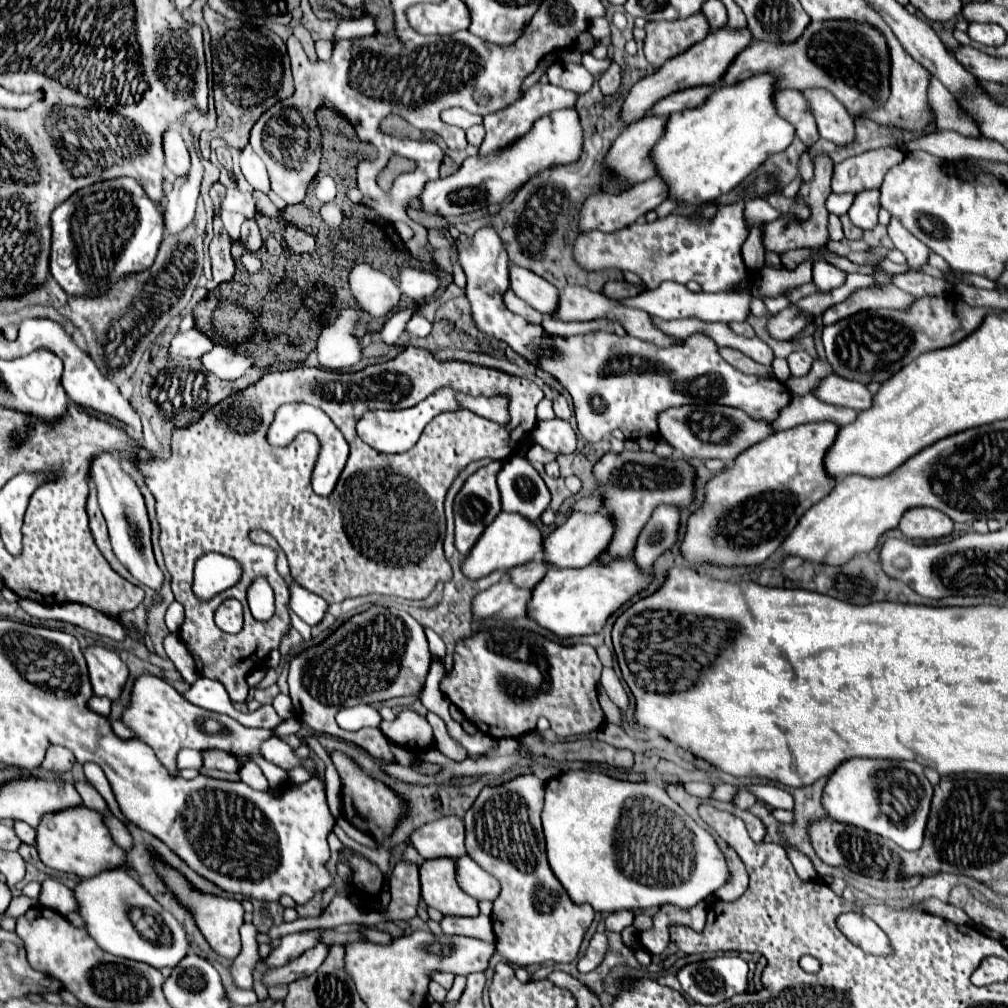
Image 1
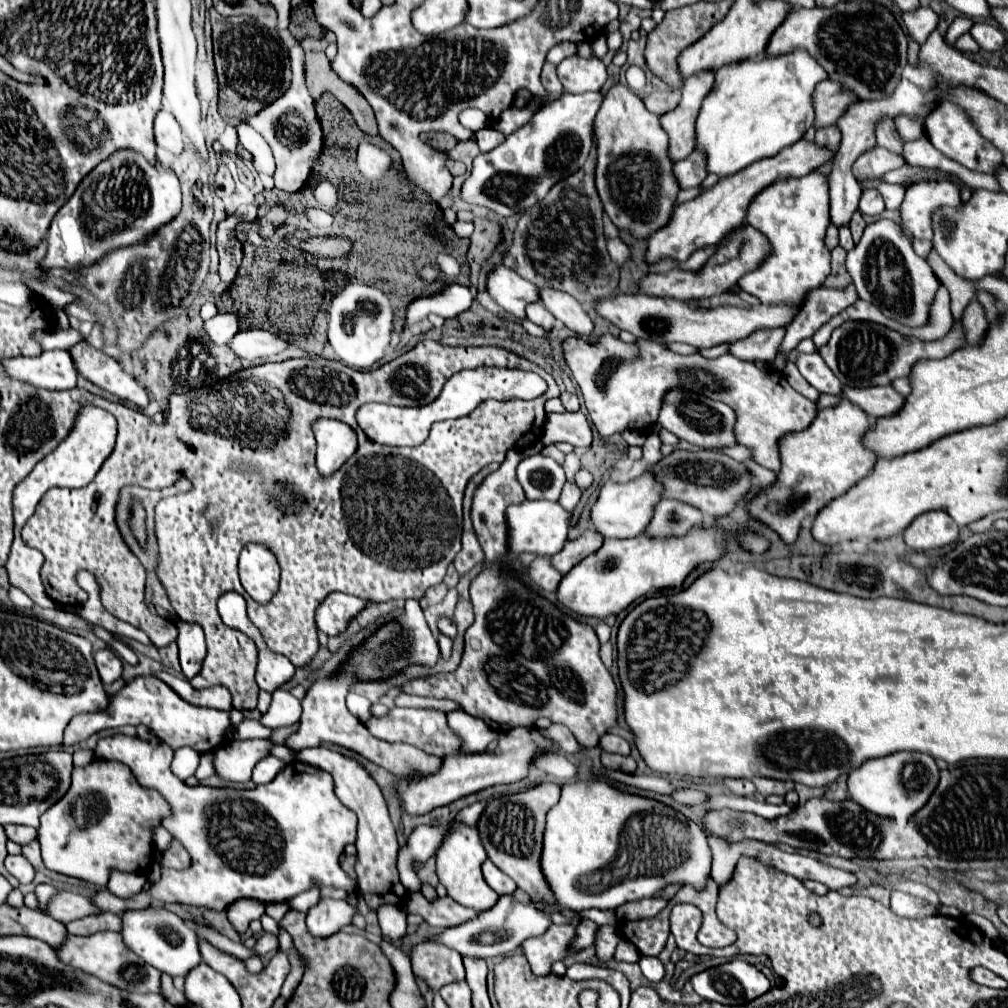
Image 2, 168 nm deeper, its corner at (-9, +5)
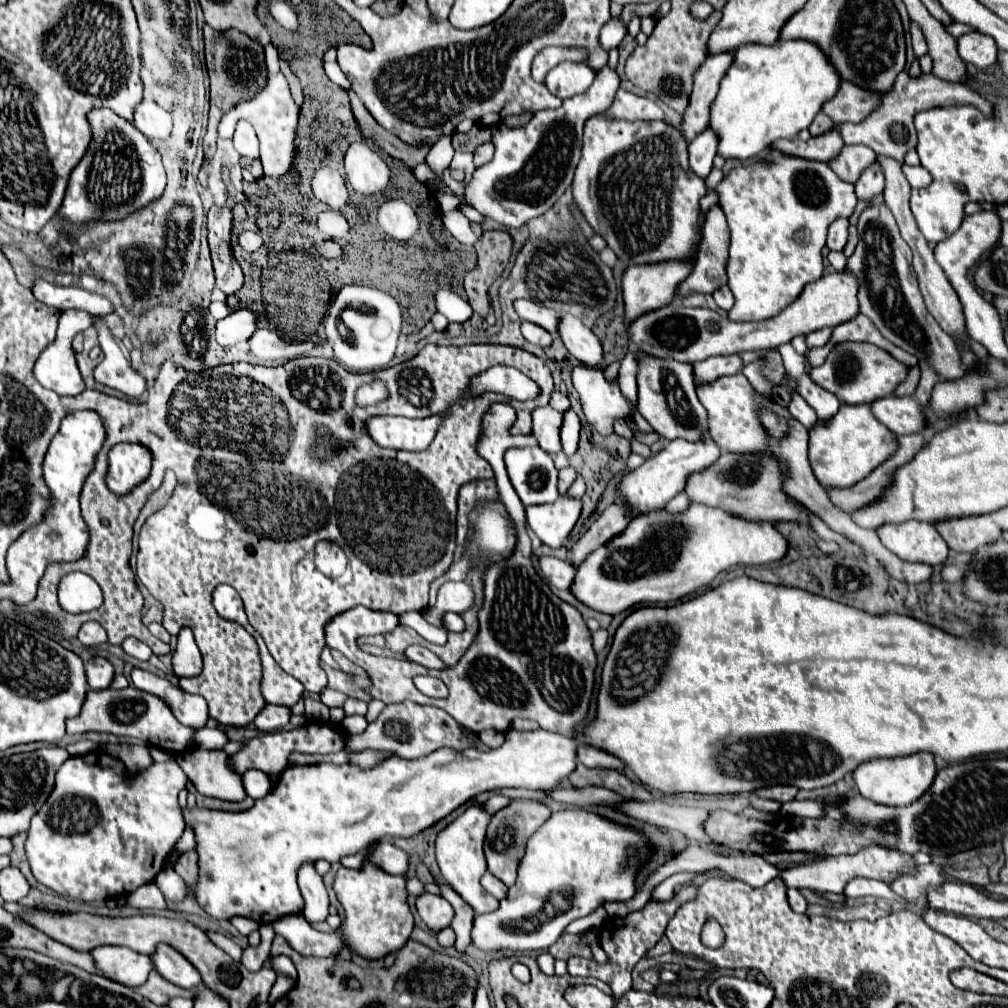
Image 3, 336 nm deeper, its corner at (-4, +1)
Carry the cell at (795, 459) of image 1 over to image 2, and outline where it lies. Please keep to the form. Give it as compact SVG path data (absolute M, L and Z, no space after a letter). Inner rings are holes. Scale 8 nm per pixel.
M847 398L837 406L819 410L811 426L799 432L789 432L779 440L781 468L777 472L777 480L747 502L747 512L777 532L785 544L793 544L799 534L799 526L807 516L815 516L833 498L845 494L873 470L877 458L861 444L861 436L867 428L867 414Z

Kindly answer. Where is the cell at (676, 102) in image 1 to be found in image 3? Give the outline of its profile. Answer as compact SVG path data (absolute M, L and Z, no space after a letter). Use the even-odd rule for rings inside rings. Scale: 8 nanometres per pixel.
M624 88L616 92L612 106L598 116L616 120L664 120L664 112L654 100L636 96Z

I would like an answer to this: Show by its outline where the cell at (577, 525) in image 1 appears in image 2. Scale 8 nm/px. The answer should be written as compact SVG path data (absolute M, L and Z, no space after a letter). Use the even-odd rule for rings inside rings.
M643 474L635 480L631 480L629 484L611 484L607 482L601 488L601 494L597 498L597 502L591 506L591 514L589 514L589 524L603 534L601 538L635 538L639 536L653 514L653 506L659 502L661 498L661 484L651 476L651 474Z

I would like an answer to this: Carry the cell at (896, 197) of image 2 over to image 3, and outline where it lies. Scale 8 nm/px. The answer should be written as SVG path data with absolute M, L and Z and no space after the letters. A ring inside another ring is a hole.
M770 150L770 156L770 160L762 158L752 166L736 166L714 188L732 232L730 260L726 268L728 286L736 296L736 304L728 312L732 322L750 322L750 318L768 320L770 316L776 316L800 296L808 282L820 278L824 272L820 250L826 244L828 226L838 218L850 218L858 202L854 186L840 180L826 162L786 156L776 150Z

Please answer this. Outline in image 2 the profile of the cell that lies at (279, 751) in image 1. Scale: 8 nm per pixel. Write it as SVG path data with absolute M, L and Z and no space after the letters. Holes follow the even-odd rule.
M227 740L215 754L215 772L225 780L247 782L251 780L253 766L261 758L269 756L269 750L275 746L273 740Z

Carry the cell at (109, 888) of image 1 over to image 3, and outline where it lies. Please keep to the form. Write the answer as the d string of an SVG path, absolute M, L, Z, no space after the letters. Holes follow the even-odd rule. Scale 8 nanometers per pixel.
M166 944L158 946L156 954L152 954L152 960L154 960L154 968L158 970L158 974L180 988L194 990L202 984L198 970L192 968L192 964L186 962L186 958L182 958L174 948Z

